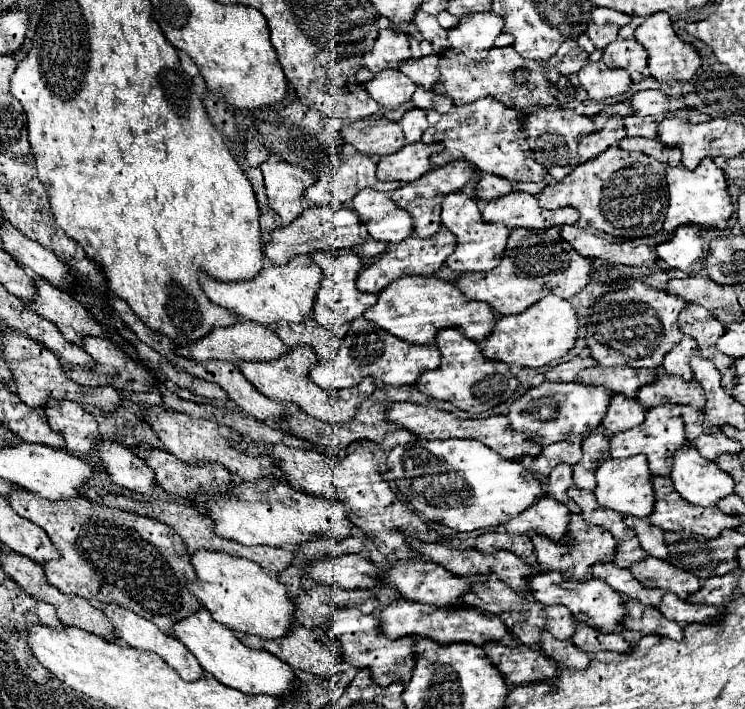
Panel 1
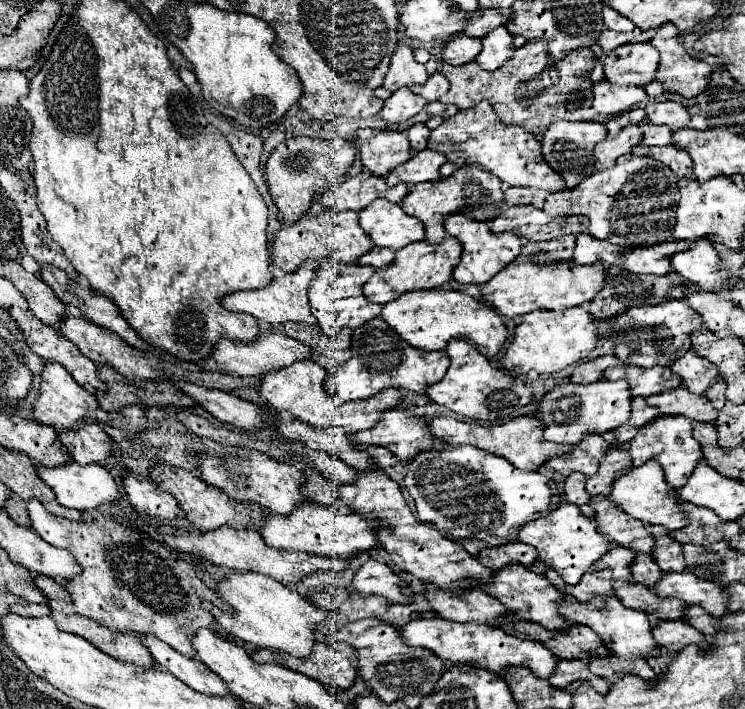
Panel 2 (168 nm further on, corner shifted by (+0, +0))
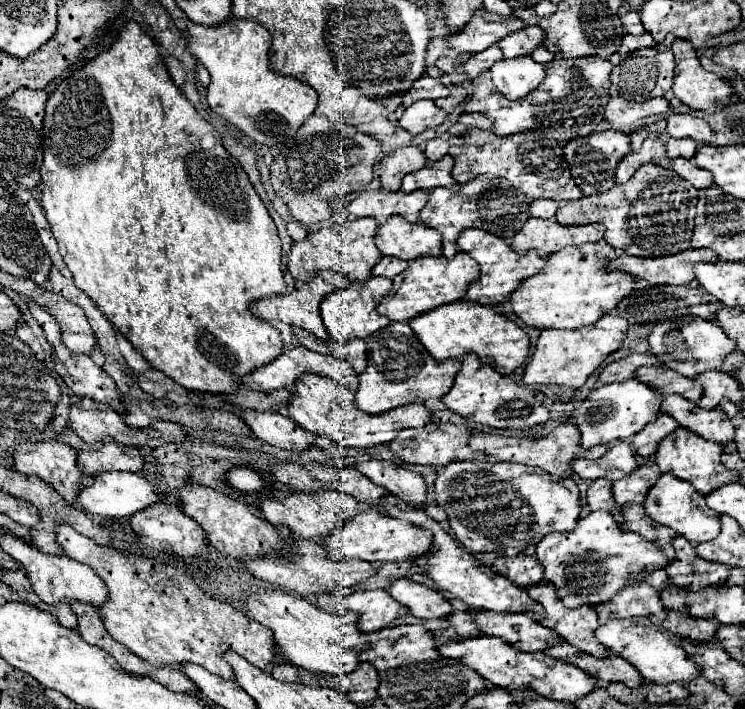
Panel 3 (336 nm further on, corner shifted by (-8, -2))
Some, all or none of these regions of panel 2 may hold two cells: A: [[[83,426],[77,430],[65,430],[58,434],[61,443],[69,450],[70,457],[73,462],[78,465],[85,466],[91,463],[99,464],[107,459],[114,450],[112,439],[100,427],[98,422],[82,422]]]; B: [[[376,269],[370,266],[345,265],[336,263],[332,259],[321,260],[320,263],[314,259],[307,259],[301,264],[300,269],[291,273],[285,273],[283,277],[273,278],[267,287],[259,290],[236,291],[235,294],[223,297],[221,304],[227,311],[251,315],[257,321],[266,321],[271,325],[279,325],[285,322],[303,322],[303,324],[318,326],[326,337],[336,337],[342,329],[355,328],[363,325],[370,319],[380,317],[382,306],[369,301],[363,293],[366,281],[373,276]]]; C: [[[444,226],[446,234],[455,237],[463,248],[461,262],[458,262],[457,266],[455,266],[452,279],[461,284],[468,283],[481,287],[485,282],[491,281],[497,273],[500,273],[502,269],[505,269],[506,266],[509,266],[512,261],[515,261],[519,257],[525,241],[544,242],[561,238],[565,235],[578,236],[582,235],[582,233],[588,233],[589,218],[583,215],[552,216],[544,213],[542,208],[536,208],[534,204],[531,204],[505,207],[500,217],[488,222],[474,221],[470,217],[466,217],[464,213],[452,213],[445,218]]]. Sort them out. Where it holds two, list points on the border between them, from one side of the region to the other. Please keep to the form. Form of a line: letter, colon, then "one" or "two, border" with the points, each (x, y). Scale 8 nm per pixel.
A: one
B: two, border (319, 263), (307, 289), (310, 312), (315, 317), (318, 325)
C: two, border (488, 222), (487, 226), (495, 234), (508, 231), (525, 240)

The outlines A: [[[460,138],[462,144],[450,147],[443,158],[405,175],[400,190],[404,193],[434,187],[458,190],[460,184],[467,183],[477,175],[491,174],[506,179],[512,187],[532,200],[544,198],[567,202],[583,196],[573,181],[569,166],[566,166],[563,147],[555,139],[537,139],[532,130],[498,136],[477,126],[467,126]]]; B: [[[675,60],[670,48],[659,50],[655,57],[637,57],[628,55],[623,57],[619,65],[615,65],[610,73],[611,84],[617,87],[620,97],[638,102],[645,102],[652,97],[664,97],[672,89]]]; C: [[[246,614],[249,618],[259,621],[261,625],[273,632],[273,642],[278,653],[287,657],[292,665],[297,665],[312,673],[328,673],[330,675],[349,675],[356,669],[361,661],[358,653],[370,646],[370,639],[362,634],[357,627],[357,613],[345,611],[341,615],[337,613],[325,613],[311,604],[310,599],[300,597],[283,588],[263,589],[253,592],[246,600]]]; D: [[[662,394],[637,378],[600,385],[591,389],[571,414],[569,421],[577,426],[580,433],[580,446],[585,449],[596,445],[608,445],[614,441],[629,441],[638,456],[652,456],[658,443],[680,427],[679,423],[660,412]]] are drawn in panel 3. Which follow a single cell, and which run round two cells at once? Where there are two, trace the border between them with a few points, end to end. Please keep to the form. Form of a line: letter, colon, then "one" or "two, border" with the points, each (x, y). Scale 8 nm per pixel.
A: two, border (447, 154), (453, 160), (450, 175), (459, 184)
B: one
C: one
D: two, border (660, 412), (644, 425), (629, 440)

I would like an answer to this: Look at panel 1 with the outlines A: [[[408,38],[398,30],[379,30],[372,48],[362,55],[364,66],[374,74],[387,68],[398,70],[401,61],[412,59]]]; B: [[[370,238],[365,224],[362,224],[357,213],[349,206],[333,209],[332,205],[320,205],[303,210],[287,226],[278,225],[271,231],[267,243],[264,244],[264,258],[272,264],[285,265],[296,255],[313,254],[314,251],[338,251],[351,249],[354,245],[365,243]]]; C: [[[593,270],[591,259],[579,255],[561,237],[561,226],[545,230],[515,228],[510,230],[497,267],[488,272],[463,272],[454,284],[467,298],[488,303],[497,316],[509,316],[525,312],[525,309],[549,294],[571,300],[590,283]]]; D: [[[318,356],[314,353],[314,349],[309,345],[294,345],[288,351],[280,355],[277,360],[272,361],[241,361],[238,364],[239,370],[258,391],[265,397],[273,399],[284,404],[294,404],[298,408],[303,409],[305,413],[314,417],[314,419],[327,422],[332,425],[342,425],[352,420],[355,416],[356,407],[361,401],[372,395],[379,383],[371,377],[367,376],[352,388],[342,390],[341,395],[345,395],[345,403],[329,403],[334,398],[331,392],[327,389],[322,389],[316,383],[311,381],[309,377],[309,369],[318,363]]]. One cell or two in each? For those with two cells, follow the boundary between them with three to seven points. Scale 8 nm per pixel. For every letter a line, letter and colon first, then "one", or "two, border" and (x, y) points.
A: one
B: one
C: one
D: one

